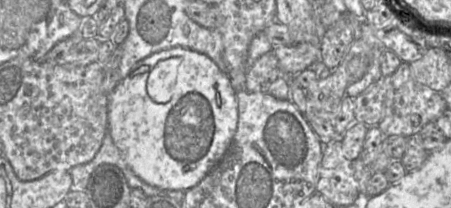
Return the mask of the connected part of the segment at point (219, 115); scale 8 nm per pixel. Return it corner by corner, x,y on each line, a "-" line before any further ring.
173,47
151,54
134,66
131,73
108,94
107,115
108,133
123,159
137,177
148,185
161,190
186,191
196,186
227,152
237,130
238,104
236,92
226,71
222,71
215,62
204,54
183,47

